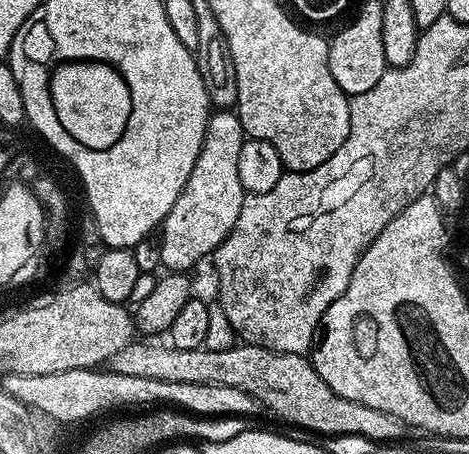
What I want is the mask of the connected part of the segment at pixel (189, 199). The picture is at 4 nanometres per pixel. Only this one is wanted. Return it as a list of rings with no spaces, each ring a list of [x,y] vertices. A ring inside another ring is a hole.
[[[219,109],[207,120],[205,137],[201,145],[201,153],[197,153],[197,165],[193,165],[193,173],[189,173],[189,181],[185,181],[185,189],[181,189],[181,197],[173,201],[173,209],[163,218],[161,232],[158,236],[161,249],[161,264],[168,272],[187,273],[203,258],[210,256],[222,245],[227,234],[235,228],[239,214],[243,208],[245,192],[241,185],[241,177],[237,174],[237,160],[244,141],[243,126],[238,114],[231,109]]]

